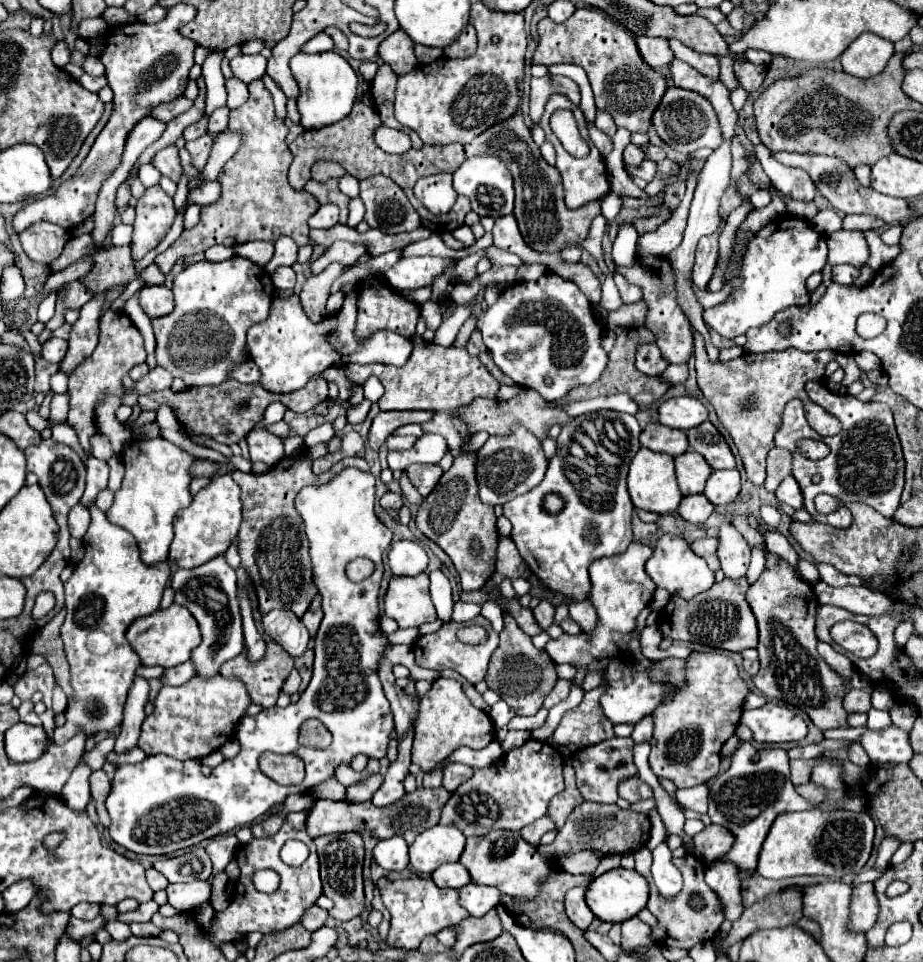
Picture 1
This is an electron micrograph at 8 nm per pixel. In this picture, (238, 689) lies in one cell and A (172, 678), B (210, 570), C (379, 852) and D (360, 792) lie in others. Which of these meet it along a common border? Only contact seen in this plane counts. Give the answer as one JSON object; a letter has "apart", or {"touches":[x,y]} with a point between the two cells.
{"A":{"touches":[180,684]},"B":{"touches":[207,677]},"C":"apart","D":"apart"}

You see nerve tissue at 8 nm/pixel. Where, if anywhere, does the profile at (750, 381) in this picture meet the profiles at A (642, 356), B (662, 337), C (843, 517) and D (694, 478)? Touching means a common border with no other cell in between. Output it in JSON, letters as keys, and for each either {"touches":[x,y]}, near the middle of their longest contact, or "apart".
{"A":"apart","B":{"touches":[692,342]},"C":{"touches":[823,408]},"D":"apart"}

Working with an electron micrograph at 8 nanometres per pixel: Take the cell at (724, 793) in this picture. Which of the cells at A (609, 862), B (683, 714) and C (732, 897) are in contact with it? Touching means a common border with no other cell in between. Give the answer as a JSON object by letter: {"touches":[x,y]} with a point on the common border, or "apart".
{"A":"apart","B":{"touches":[715,777]},"C":{"touches":[735,867]}}

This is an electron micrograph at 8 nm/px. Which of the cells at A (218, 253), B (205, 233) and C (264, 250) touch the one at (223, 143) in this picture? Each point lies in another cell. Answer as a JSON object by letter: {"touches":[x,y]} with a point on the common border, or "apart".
{"A":"apart","B":{"touches":[236,152]},"C":"apart"}

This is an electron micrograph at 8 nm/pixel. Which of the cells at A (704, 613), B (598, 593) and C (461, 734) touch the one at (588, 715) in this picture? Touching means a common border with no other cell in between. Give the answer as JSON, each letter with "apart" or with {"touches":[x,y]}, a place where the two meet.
{"A":"apart","B":{"touches":[603,709]},"C":"apart"}

